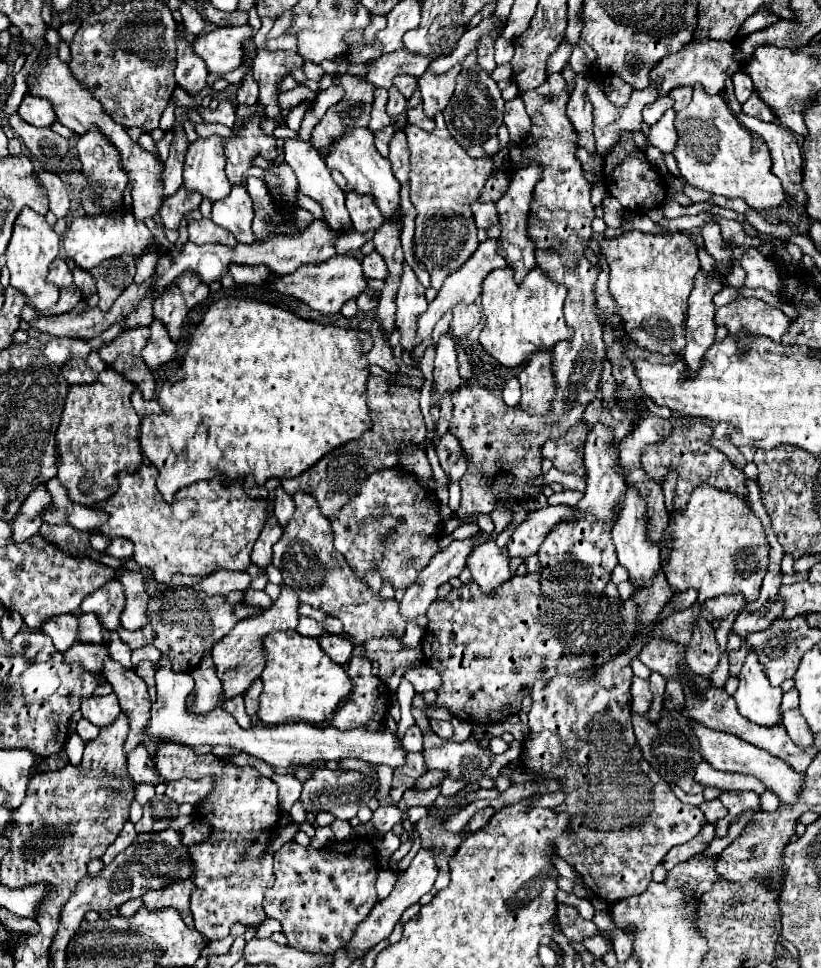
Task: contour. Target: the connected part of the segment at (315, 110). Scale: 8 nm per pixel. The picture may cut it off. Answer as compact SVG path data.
M341 84L332 85L328 89L321 91L315 98L314 103L312 103L311 109L306 112L299 133L297 133L297 139L309 141L311 131L314 129L315 125L323 118L329 107L342 100L344 93Z

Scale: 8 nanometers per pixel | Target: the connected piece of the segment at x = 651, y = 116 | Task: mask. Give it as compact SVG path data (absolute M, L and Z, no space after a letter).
M659 97L655 103L651 103L651 105L647 105L645 109L643 109L643 121L647 123L647 125L655 125L657 123L657 119L661 119L663 117L663 113L667 111L667 109L671 109L673 107L673 99L671 97Z

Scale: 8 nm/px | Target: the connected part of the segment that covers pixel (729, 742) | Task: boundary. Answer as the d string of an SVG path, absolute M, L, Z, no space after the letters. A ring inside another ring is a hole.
M689 719L689 723L691 723L691 731L699 739L699 753L703 757L703 761L707 761L711 767L721 769L721 771L755 775L757 779L761 779L761 783L765 787L773 789L781 801L793 803L797 799L803 775L793 771L783 759L773 757L771 753L767 753L767 751L763 751L759 747L751 747L751 743L747 743L747 741L735 737L735 735L727 735L723 731L711 731L709 727L703 727L701 723L695 723L695 719Z

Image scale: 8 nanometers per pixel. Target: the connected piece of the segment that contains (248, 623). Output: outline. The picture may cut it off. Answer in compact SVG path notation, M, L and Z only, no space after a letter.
M283 585L283 591L279 595L277 601L273 601L273 607L263 609L259 615L251 617L251 619L243 619L239 621L229 635L225 635L219 643L215 643L213 647L213 663L215 663L215 671L217 677L221 679L223 685L223 695L219 697L219 701L227 701L233 699L237 695L243 695L251 683L261 675L263 671L263 637L269 635L271 631L279 631L279 629L295 629L297 621L299 621L299 613L297 613L297 605L299 599L295 595L295 591L291 587Z

